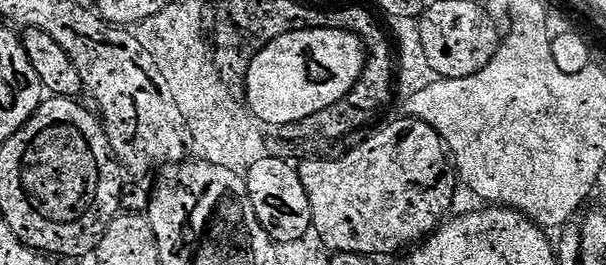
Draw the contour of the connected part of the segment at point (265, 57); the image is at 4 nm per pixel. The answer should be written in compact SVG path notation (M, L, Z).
M346 29L296 31L267 40L265 44L253 60L250 98L258 113L268 121L284 121L288 125L333 105L342 105L366 68L366 45Z

